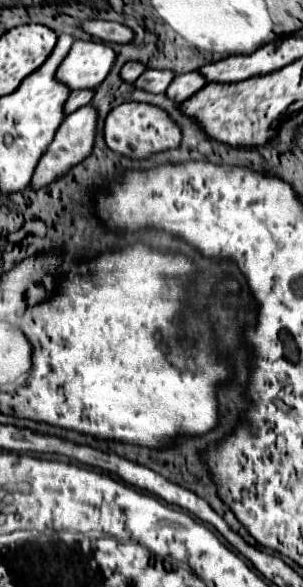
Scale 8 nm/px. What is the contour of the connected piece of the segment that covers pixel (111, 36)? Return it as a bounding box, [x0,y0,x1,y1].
[81,19,133,43]

